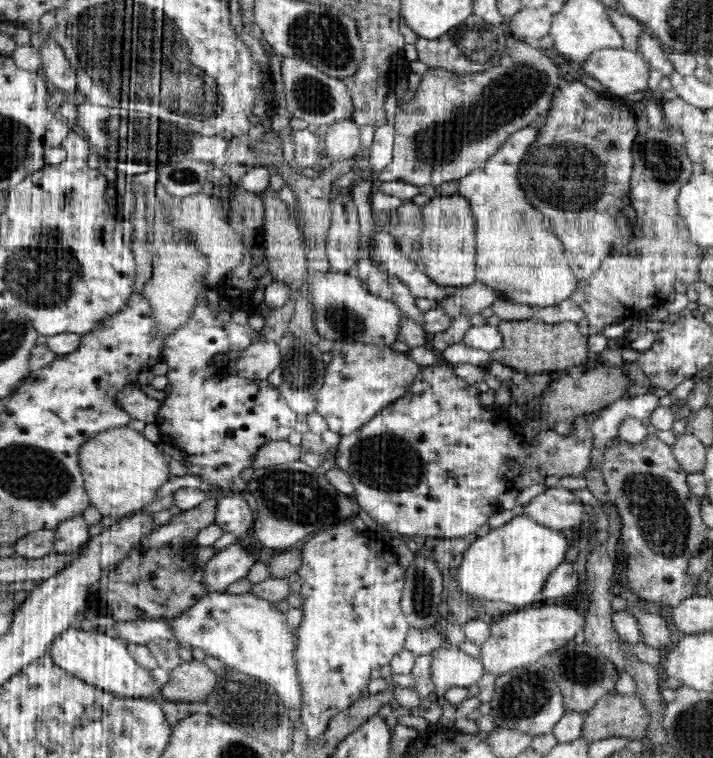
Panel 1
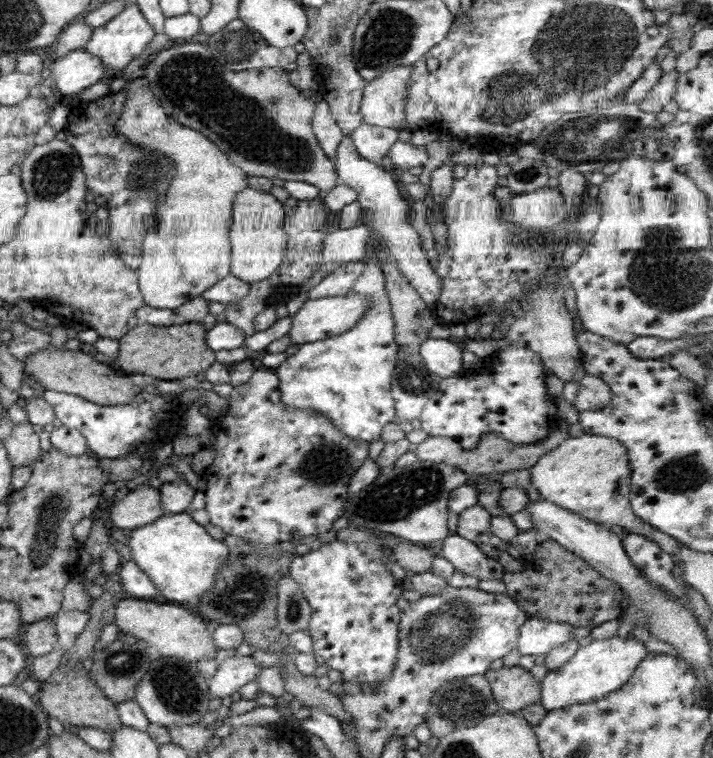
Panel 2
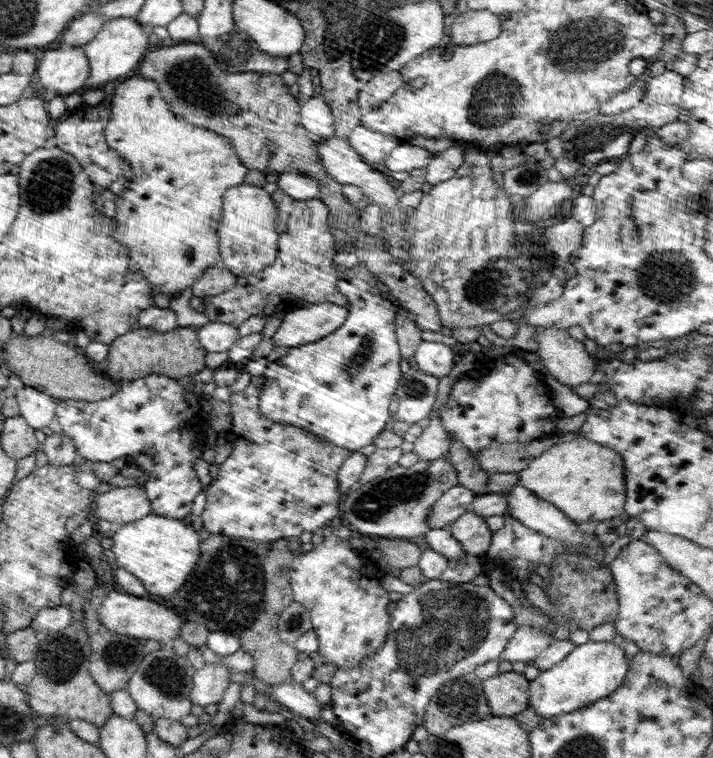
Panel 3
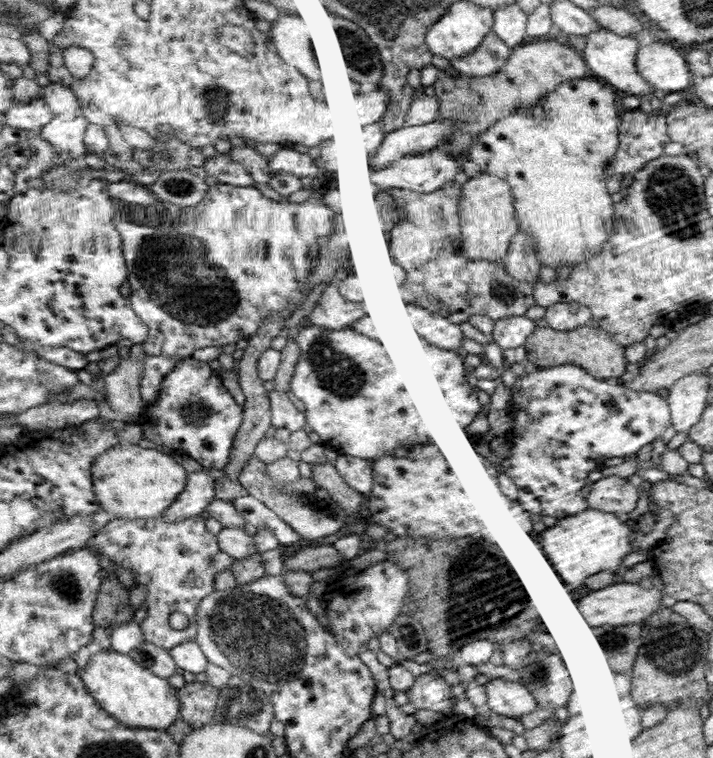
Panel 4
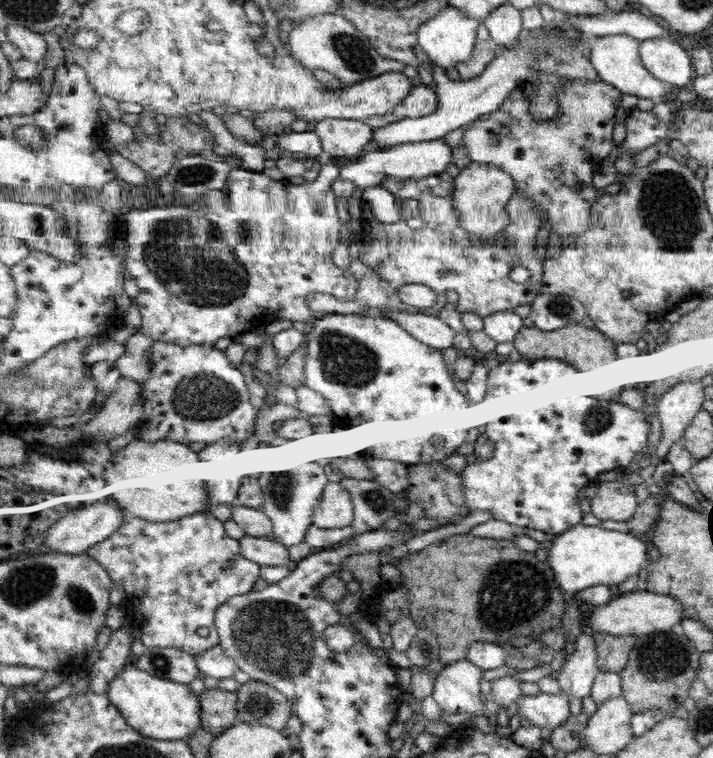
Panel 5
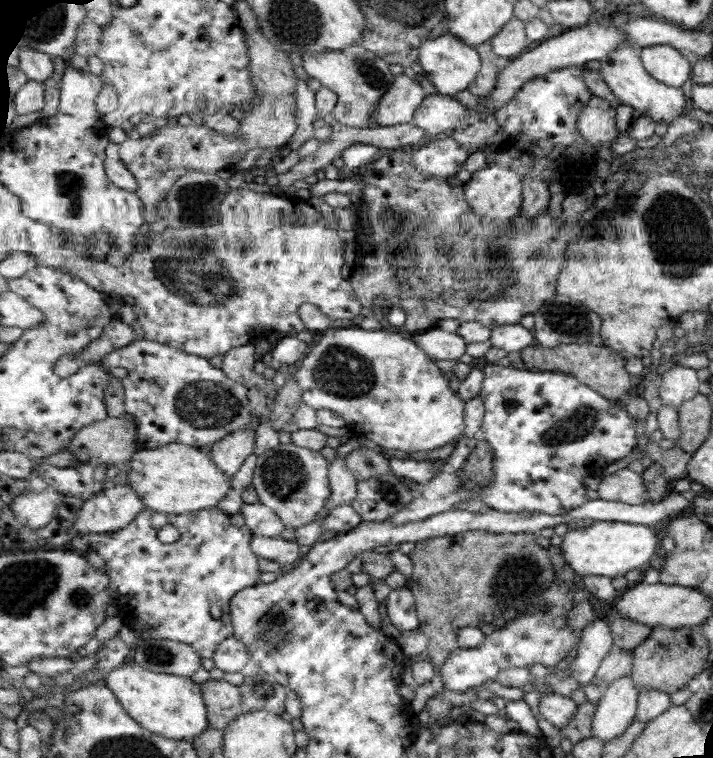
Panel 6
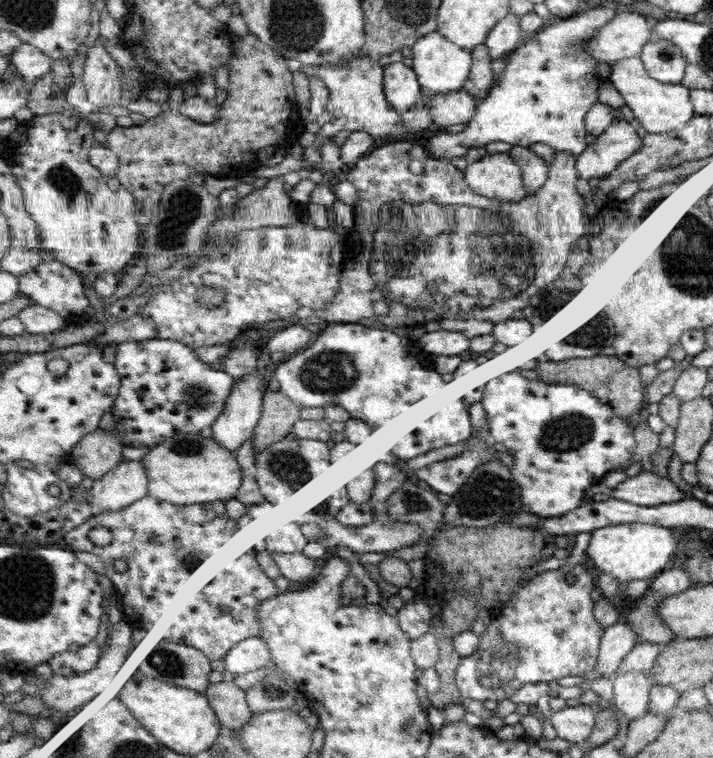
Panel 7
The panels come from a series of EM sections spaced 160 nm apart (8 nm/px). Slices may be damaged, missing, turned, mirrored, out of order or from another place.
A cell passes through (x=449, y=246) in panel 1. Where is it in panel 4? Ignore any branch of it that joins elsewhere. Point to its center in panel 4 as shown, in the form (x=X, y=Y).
(x=487, y=208)

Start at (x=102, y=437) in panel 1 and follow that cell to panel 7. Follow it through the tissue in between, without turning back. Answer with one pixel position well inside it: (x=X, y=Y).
(x=186, y=469)

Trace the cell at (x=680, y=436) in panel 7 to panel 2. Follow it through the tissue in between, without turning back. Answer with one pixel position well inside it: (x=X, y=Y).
(x=34, y=558)

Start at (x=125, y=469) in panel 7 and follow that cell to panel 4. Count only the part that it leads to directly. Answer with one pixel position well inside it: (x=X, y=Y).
(x=74, y=533)

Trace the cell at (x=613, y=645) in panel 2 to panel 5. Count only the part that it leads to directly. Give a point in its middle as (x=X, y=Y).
(x=162, y=710)

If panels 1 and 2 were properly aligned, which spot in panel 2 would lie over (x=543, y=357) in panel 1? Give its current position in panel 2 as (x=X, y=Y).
(x=169, y=357)

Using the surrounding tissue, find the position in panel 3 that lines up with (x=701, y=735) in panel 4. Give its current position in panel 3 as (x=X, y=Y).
(x=29, y=743)

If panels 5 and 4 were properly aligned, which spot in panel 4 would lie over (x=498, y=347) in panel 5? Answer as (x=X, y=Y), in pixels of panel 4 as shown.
(x=512, y=351)

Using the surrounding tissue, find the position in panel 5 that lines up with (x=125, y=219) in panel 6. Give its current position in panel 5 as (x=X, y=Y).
(x=122, y=207)

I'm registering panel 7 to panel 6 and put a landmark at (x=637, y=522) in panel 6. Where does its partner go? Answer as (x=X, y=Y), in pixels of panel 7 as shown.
(x=640, y=526)

